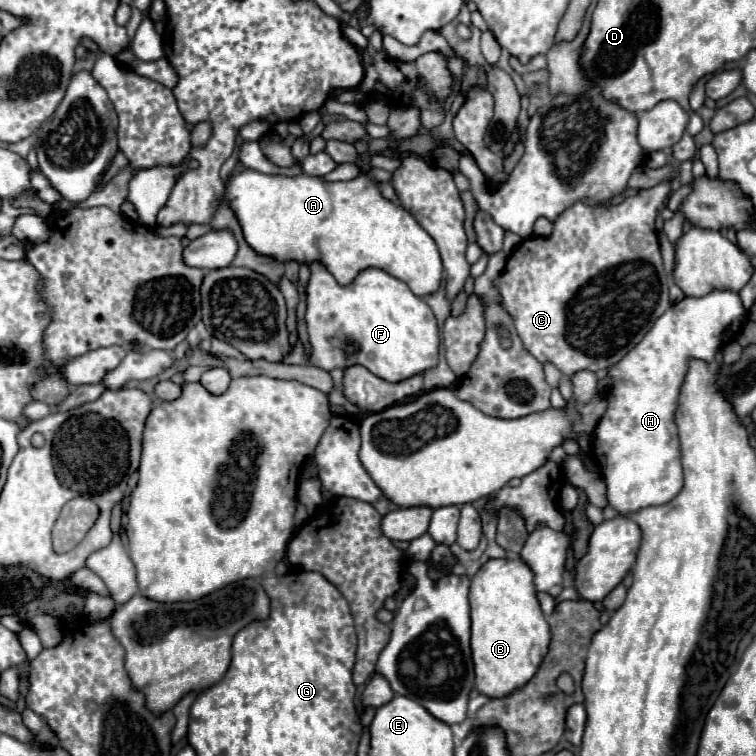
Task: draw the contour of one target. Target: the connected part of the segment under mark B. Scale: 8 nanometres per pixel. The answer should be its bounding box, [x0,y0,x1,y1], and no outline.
[469,558,551,698]

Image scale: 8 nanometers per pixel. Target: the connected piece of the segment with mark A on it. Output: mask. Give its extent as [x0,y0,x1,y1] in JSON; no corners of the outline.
[225,170,443,298]

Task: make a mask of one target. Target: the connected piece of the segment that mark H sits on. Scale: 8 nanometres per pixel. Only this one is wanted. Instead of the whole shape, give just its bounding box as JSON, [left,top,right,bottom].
[591,290,747,516]

